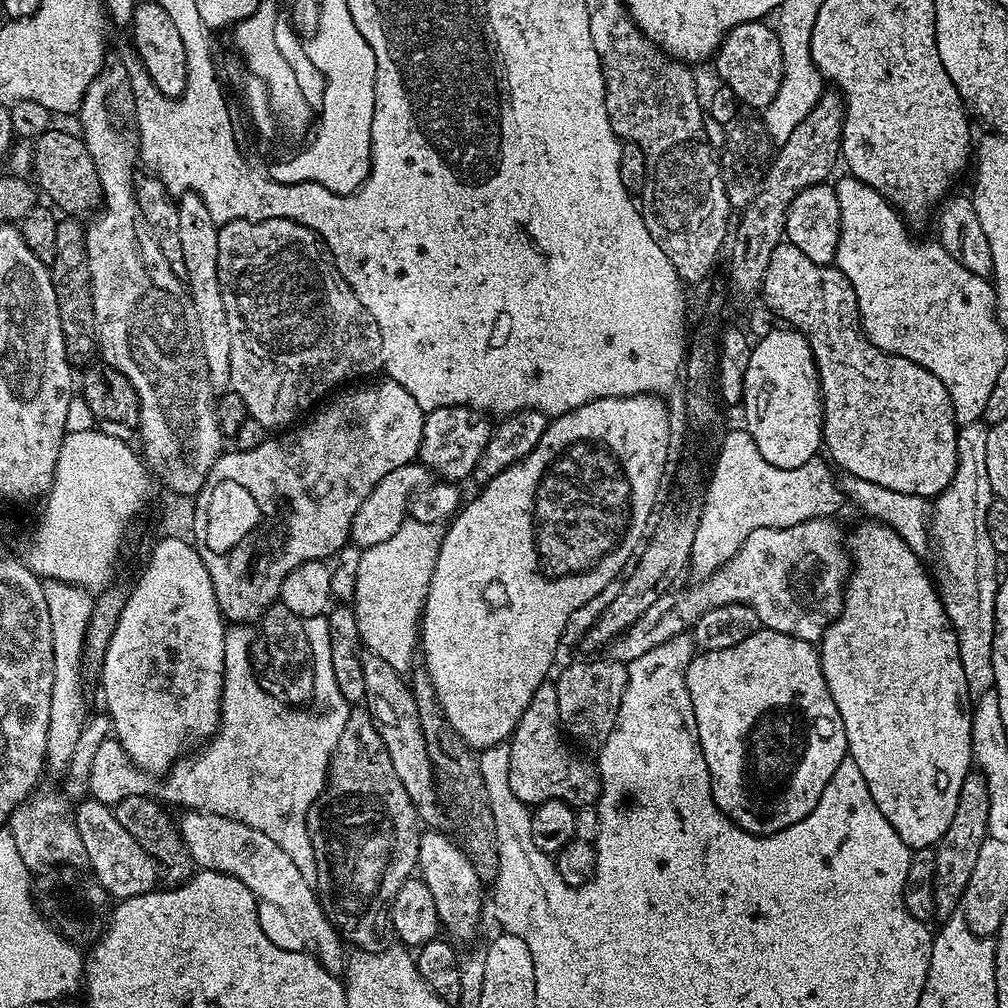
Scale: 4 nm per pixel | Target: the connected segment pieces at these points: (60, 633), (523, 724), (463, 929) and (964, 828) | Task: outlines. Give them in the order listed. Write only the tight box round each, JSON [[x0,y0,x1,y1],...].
[[44,580,93,778],[510,682,600,809],[418,830,486,942],[934,770,990,918]]

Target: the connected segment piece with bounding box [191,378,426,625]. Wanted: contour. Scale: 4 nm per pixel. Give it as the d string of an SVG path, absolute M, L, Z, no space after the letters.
M380 378L348 390L337 400L329 399L309 424L301 423L277 435L280 436L277 440L266 439L262 446L245 452L225 451L214 462L202 491L195 497L191 539L202 558L202 566L206 566L206 574L210 574L214 598L225 621L246 625L251 625L252 620L259 621L264 612L277 603L286 574L307 560L327 561L344 543L347 545L354 514L358 514L358 506L370 498L370 490L374 490L390 470L398 470L398 466L417 459L426 413L402 386Z

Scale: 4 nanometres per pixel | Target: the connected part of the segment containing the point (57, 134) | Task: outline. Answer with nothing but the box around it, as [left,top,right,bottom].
[32,126,102,218]

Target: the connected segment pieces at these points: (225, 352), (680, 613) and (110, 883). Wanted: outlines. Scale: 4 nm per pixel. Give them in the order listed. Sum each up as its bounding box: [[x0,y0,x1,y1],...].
[[178,190,232,390],[610,518,846,666],[74,798,157,901]]

